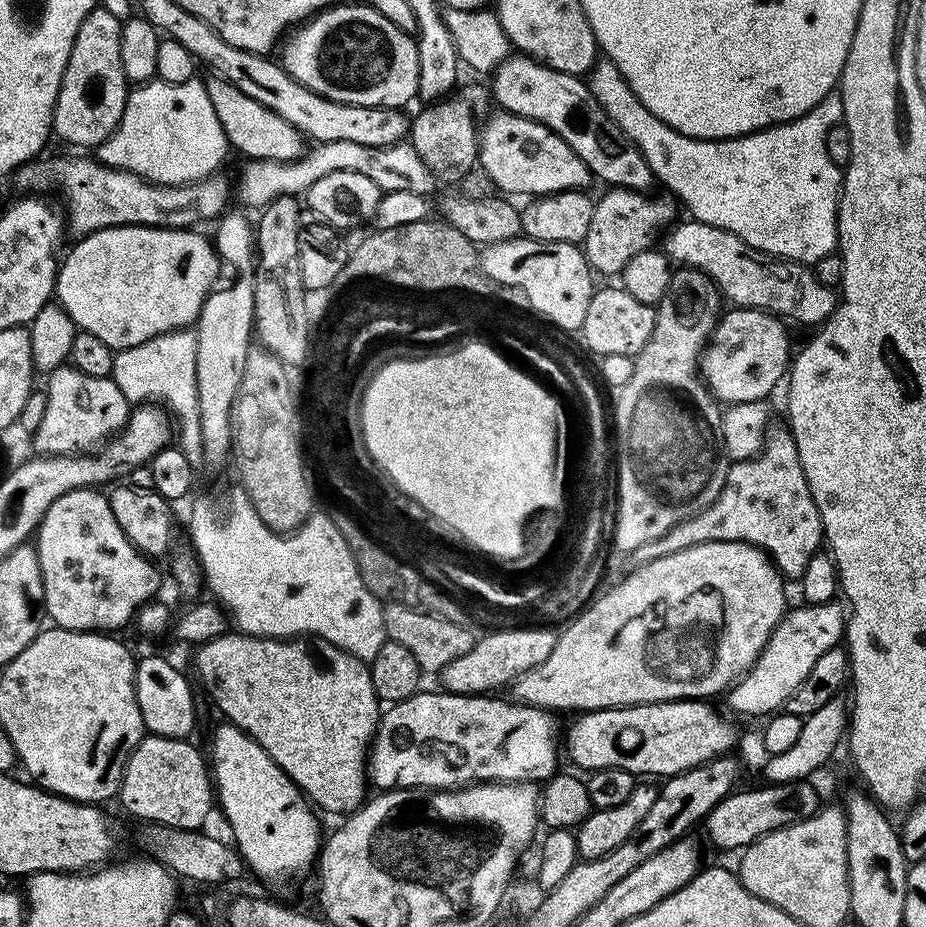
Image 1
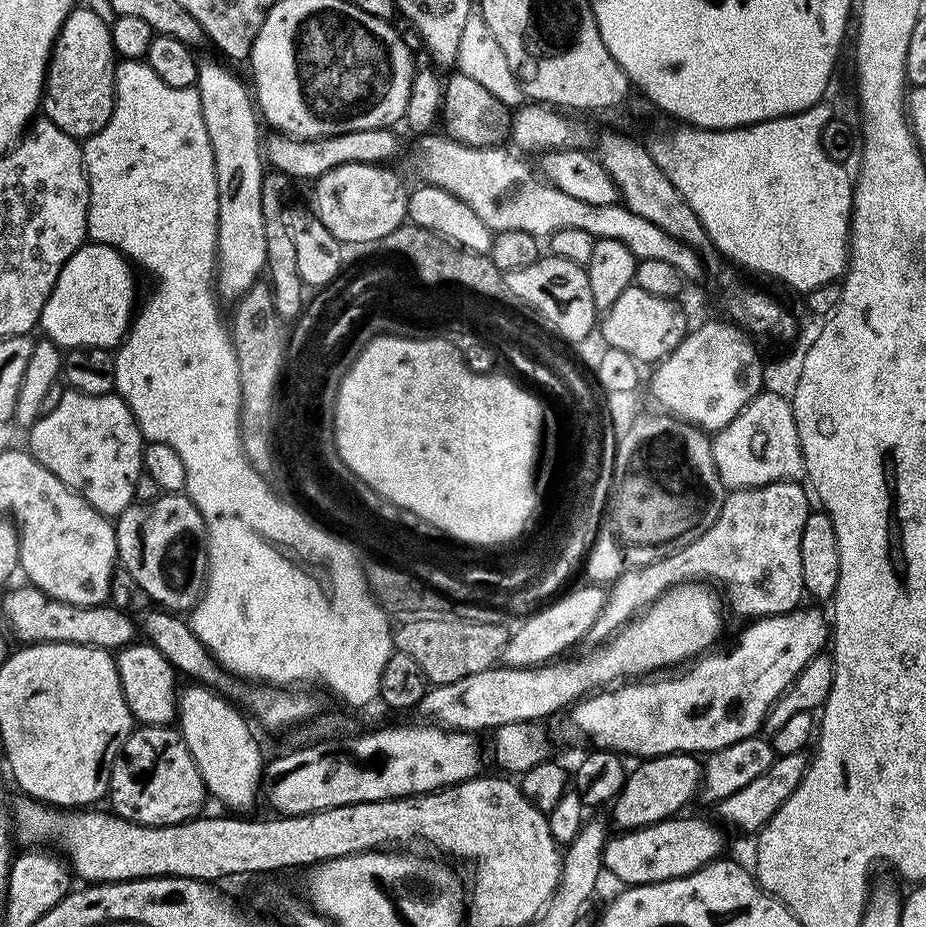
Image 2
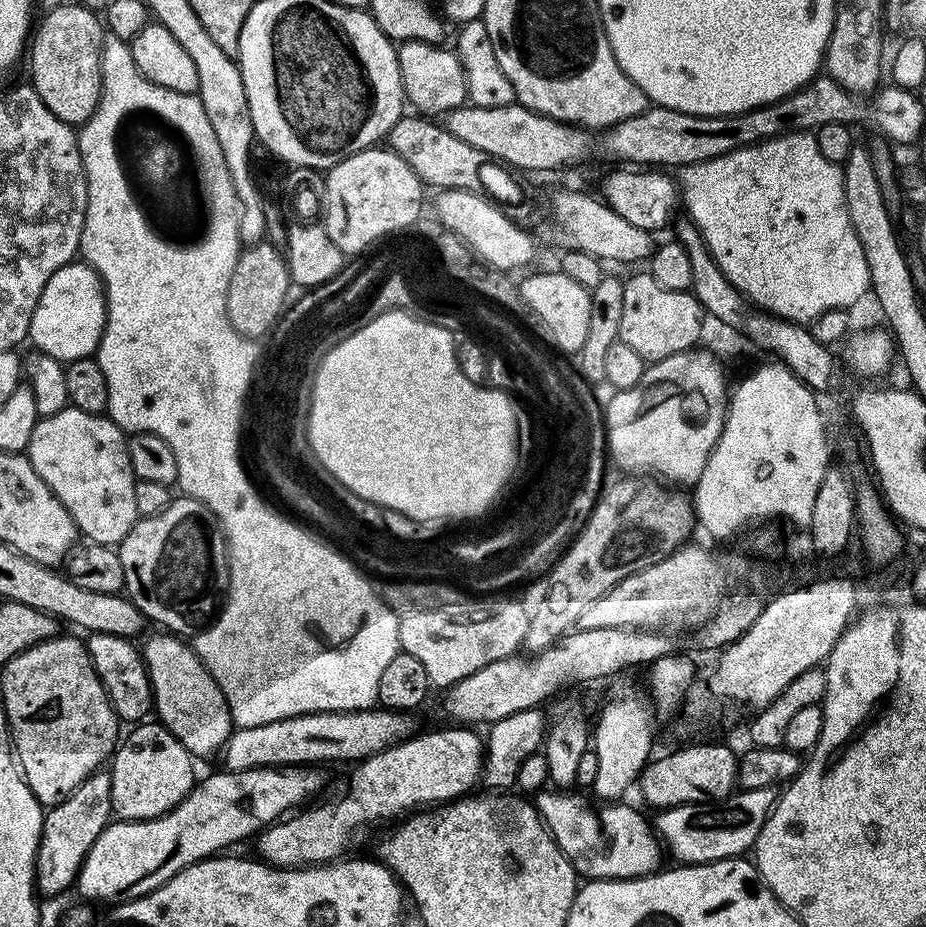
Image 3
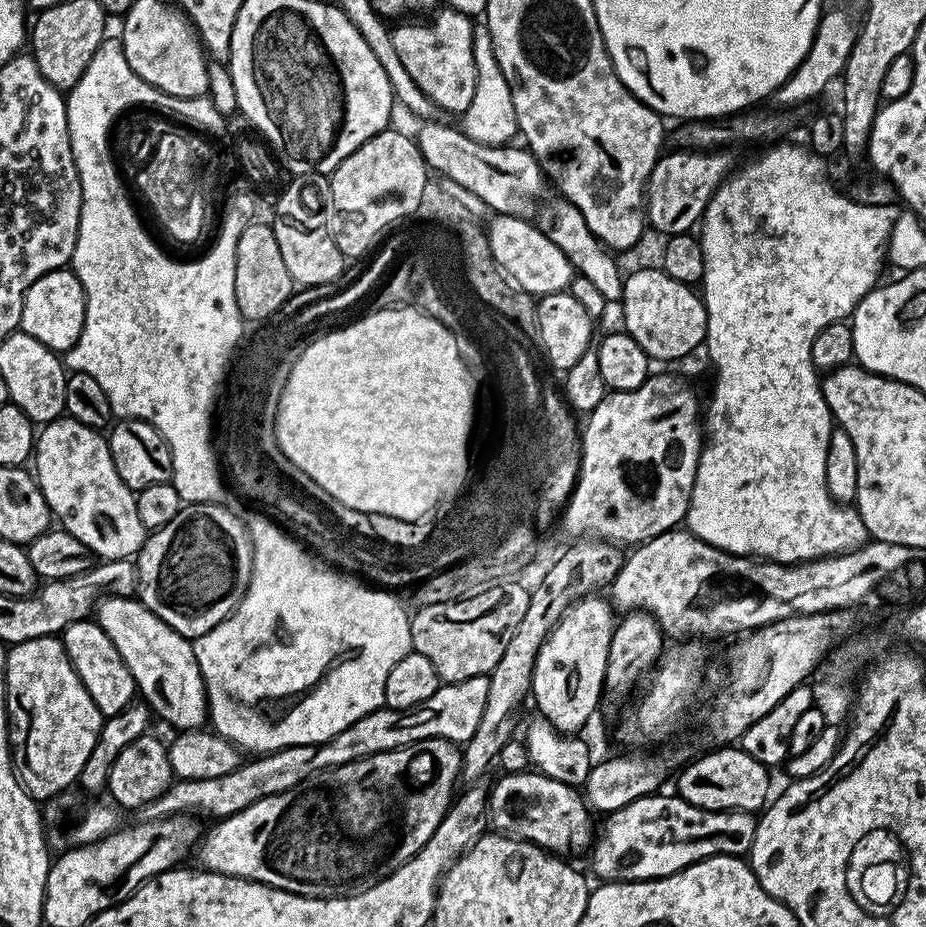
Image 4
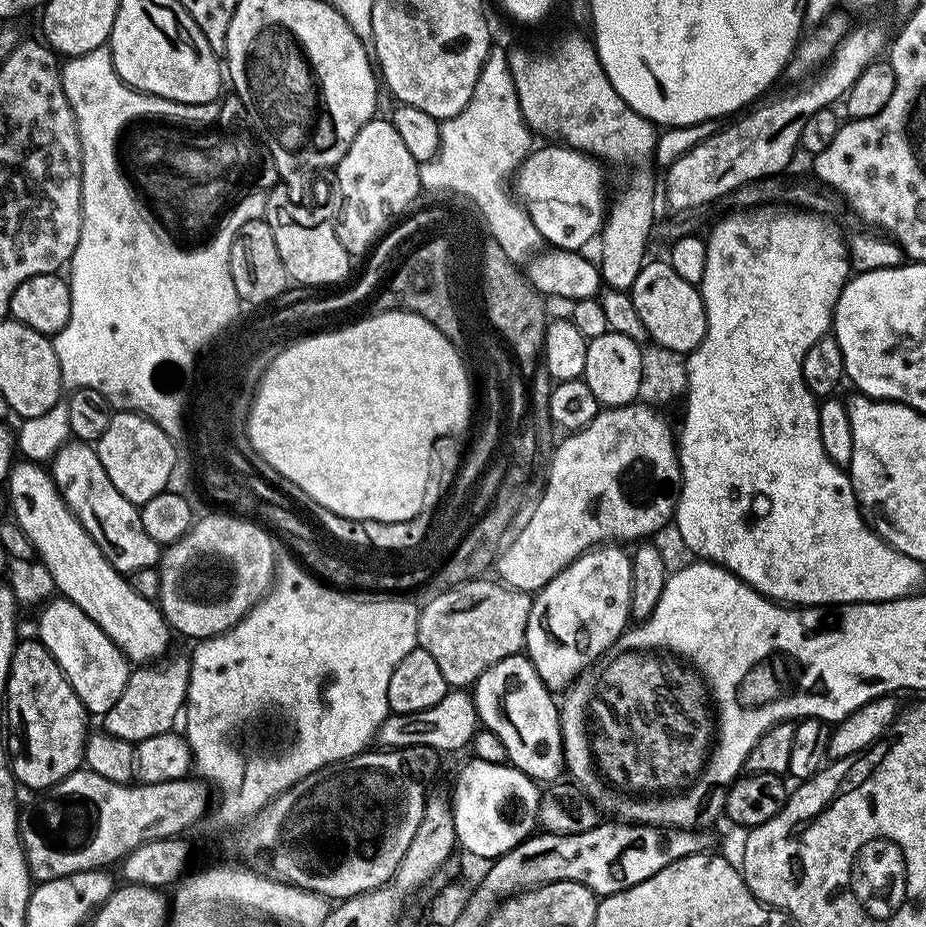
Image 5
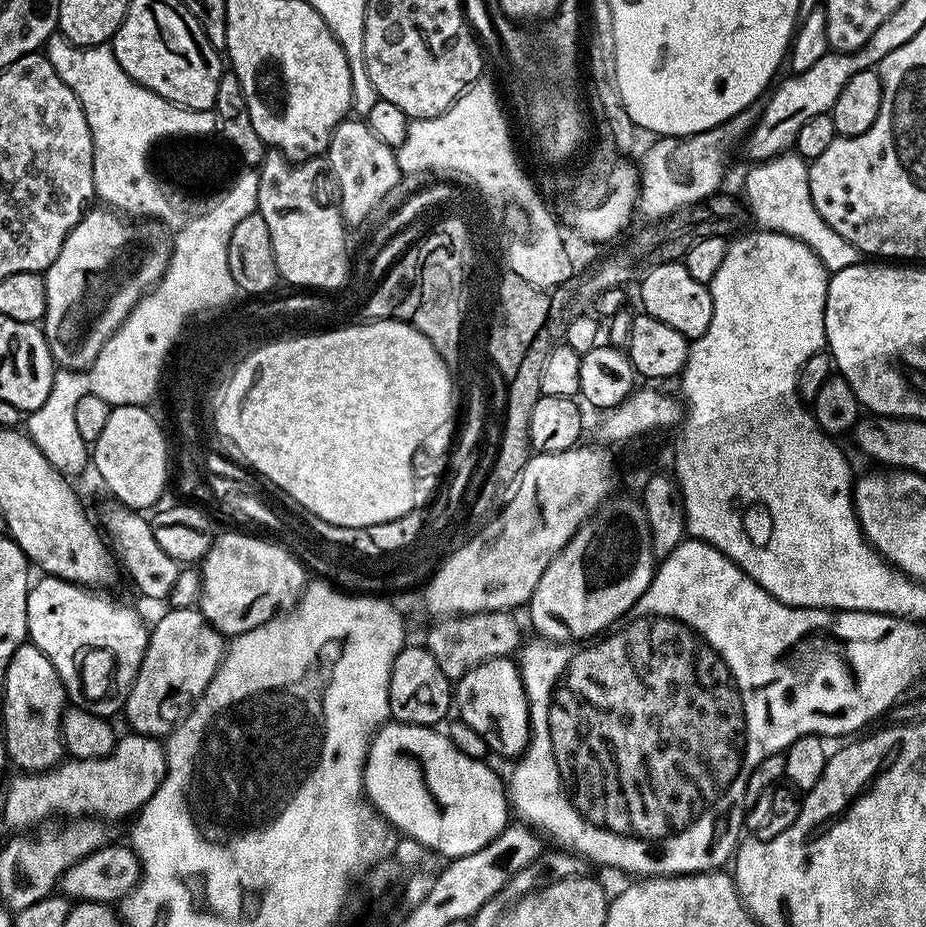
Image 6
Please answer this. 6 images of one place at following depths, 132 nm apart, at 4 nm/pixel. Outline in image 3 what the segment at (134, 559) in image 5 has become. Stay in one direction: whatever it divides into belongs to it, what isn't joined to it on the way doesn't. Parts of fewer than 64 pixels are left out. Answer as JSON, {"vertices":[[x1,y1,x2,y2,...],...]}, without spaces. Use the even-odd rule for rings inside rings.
{"vertices":[[74,407,58,414,42,416,30,434,28,460,38,470,38,478,66,506,81,537,94,544,119,546,138,519,134,506,136,475,130,466,128,436,123,428,104,414,86,414]]}

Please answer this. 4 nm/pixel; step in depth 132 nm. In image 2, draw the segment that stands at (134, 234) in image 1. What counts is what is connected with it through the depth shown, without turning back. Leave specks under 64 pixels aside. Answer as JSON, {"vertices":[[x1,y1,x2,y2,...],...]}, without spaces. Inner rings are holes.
{"vertices":[[95,242,84,243,68,259,66,266,62,266,58,282,40,315,39,331,44,331,41,333,62,350,115,349,127,337,134,319,137,307,135,274,128,257,117,248]]}

